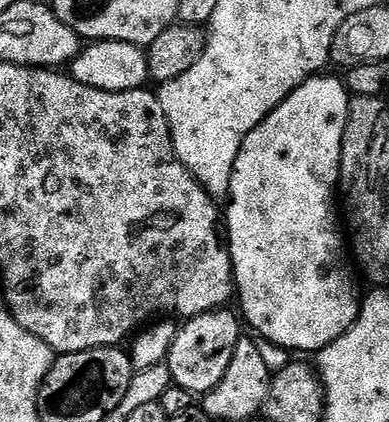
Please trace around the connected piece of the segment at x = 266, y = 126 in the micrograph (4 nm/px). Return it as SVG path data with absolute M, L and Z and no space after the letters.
M316 76L301 83L272 114L268 114L262 124L257 128L253 128L253 132L249 132L249 136L241 144L241 152L237 152L237 160L233 164L233 172L231 173L231 193L225 202L225 205L227 205L227 210L225 206L225 245L231 256L237 302L239 298L239 306L243 309L243 314L241 313L242 321L246 325L248 322L256 330L254 333L264 343L272 342L273 345L280 346L283 350L312 350L312 352L318 352L325 349L329 344L337 341L354 324L361 305L361 294L355 291L355 282L351 279L346 264L343 263L343 250L345 254L344 235L341 230L341 235L339 235L339 230L335 227L339 161L343 155L343 133L347 127L347 117L351 111L352 95L349 93L342 77L323 77L327 76Z

